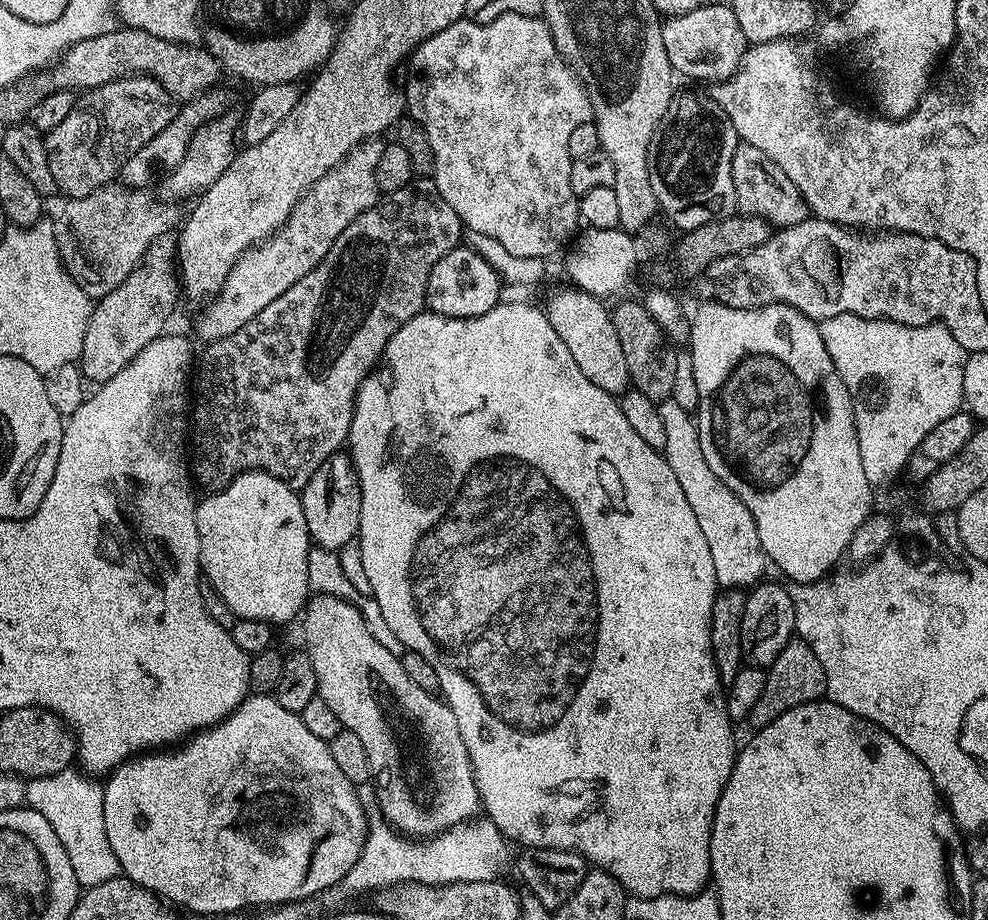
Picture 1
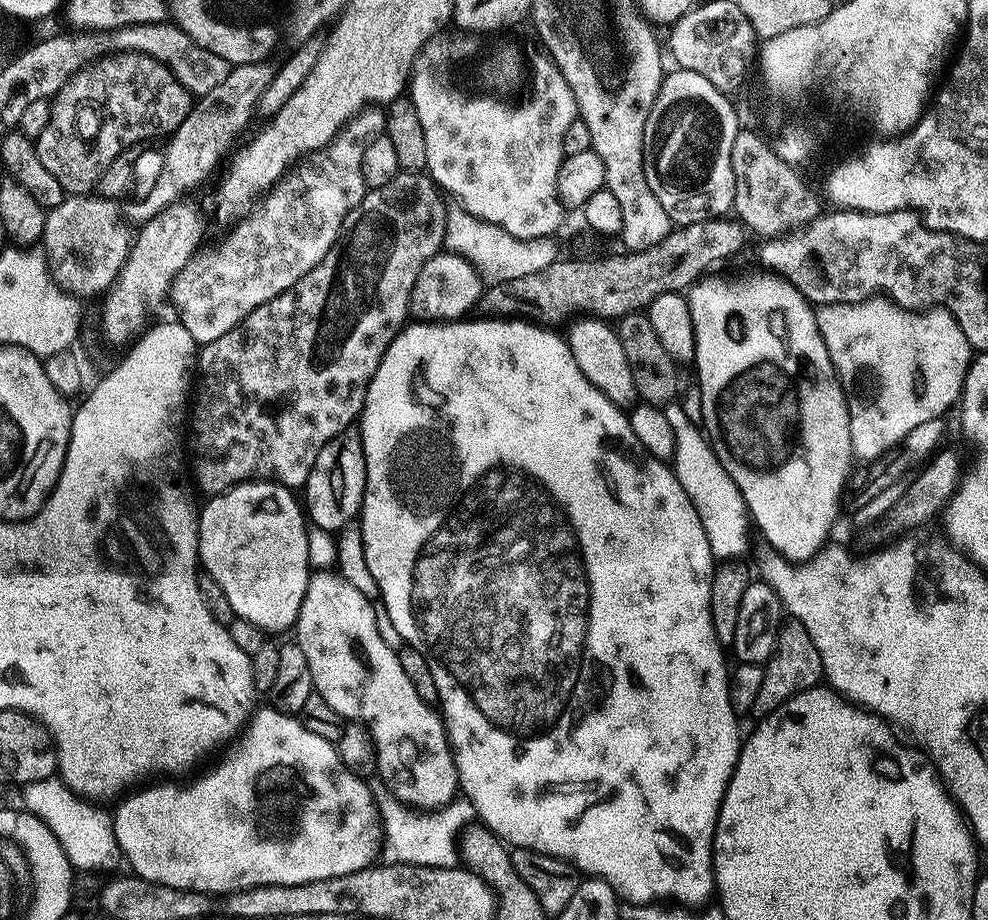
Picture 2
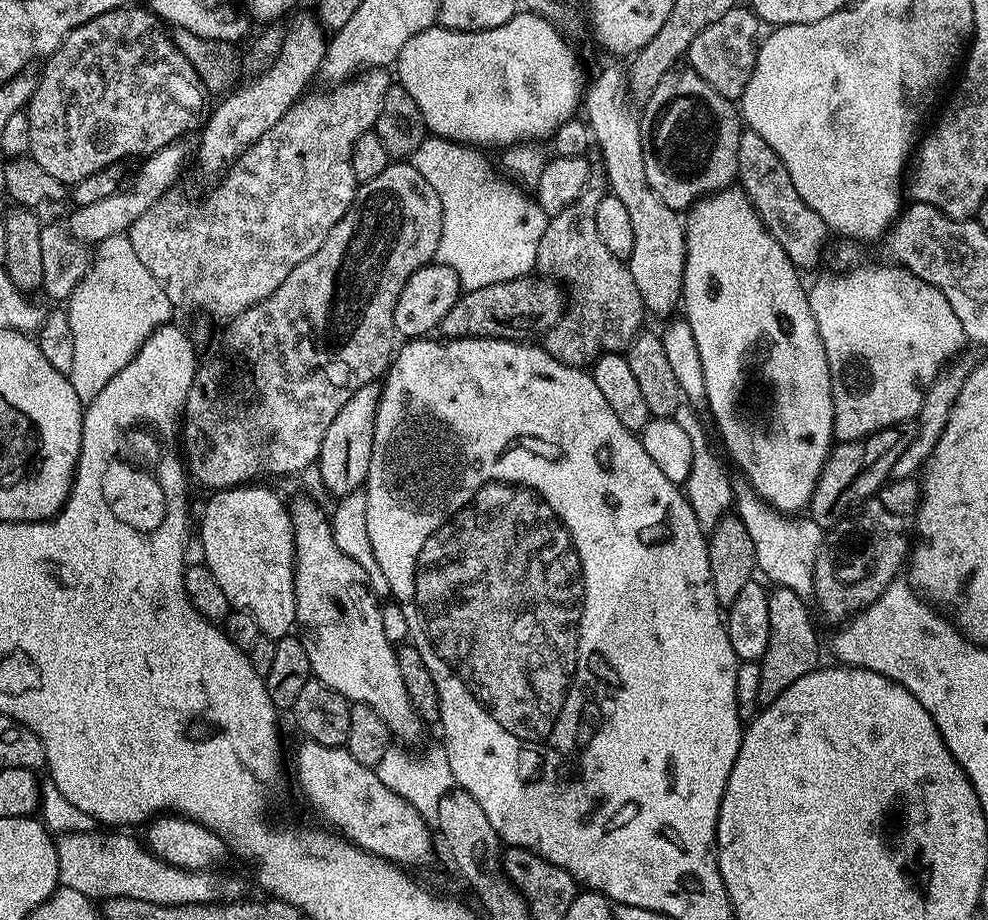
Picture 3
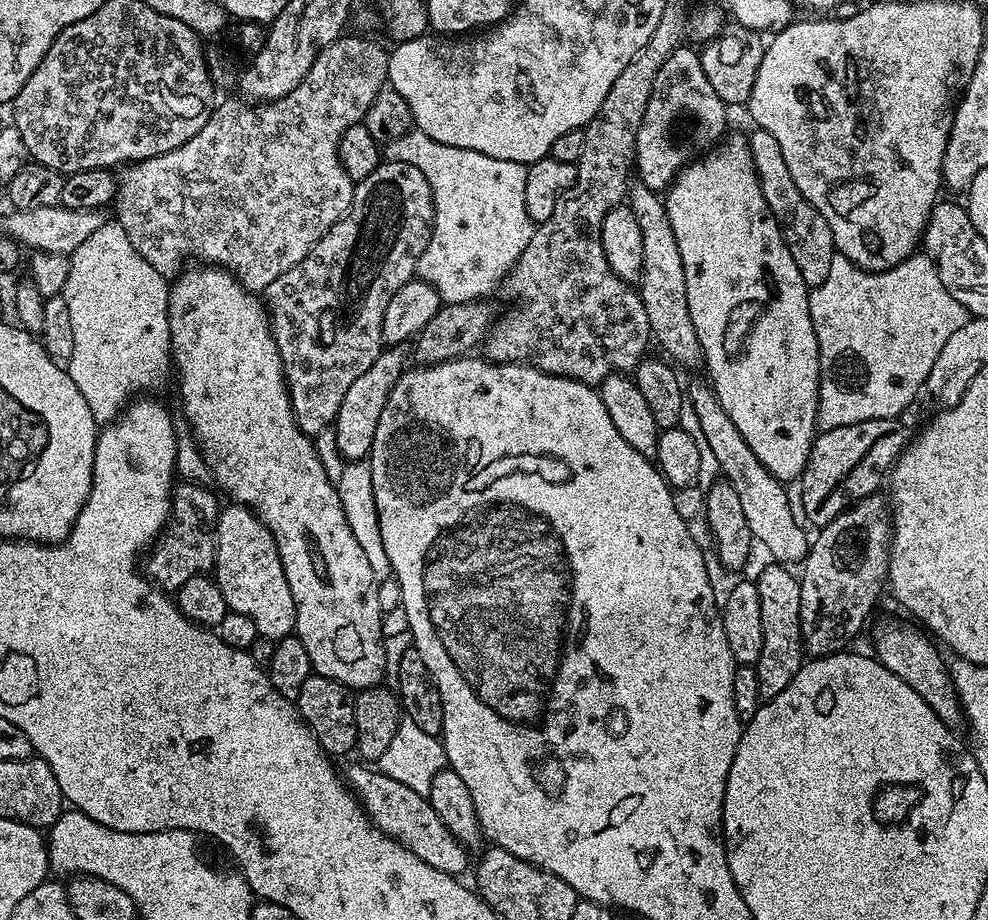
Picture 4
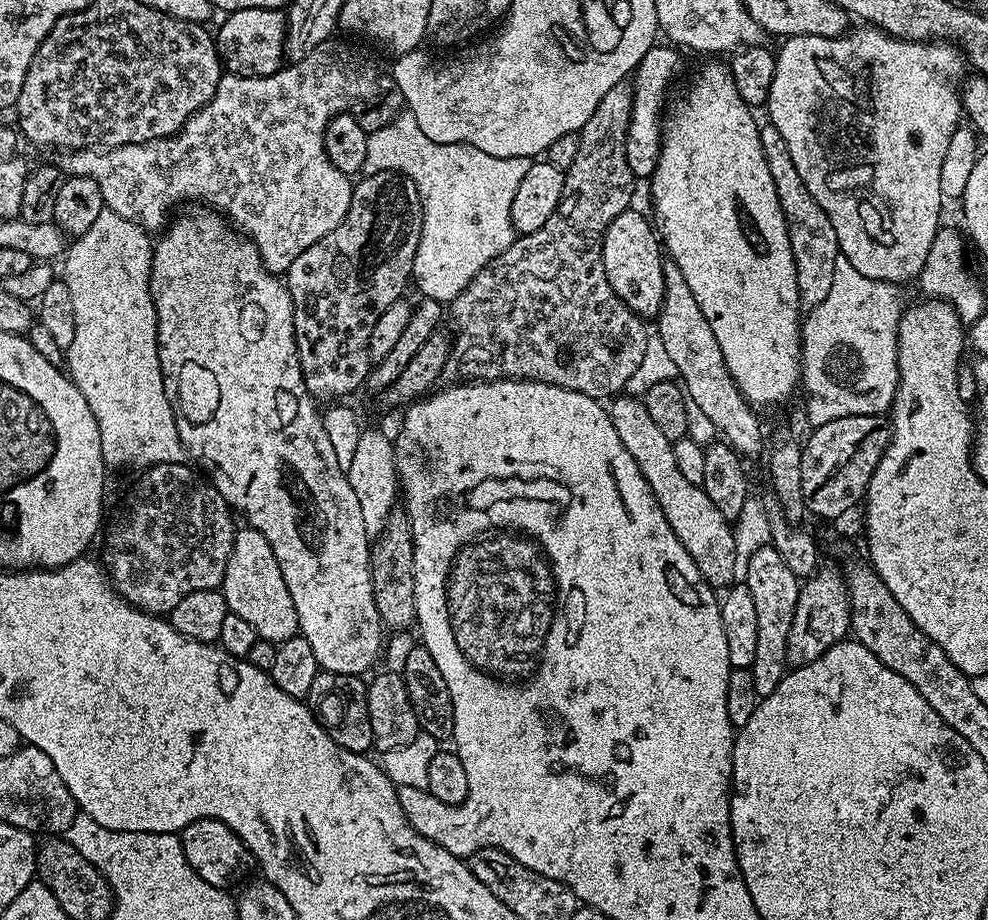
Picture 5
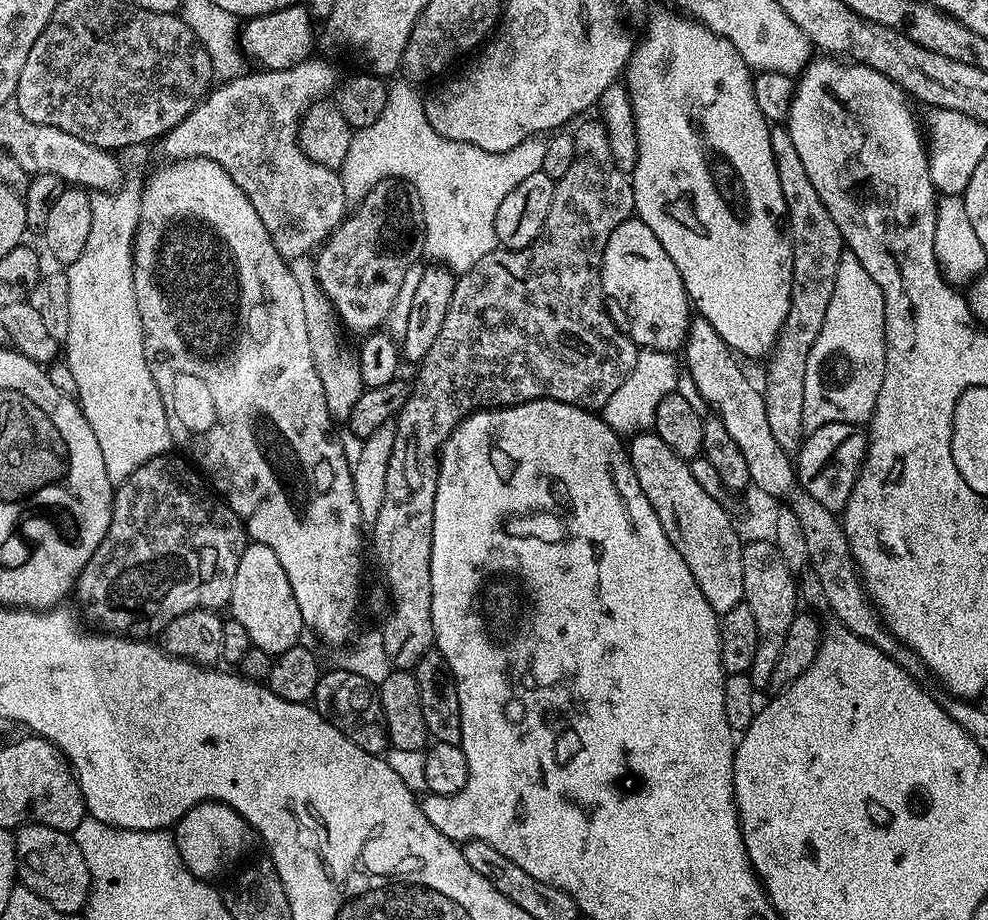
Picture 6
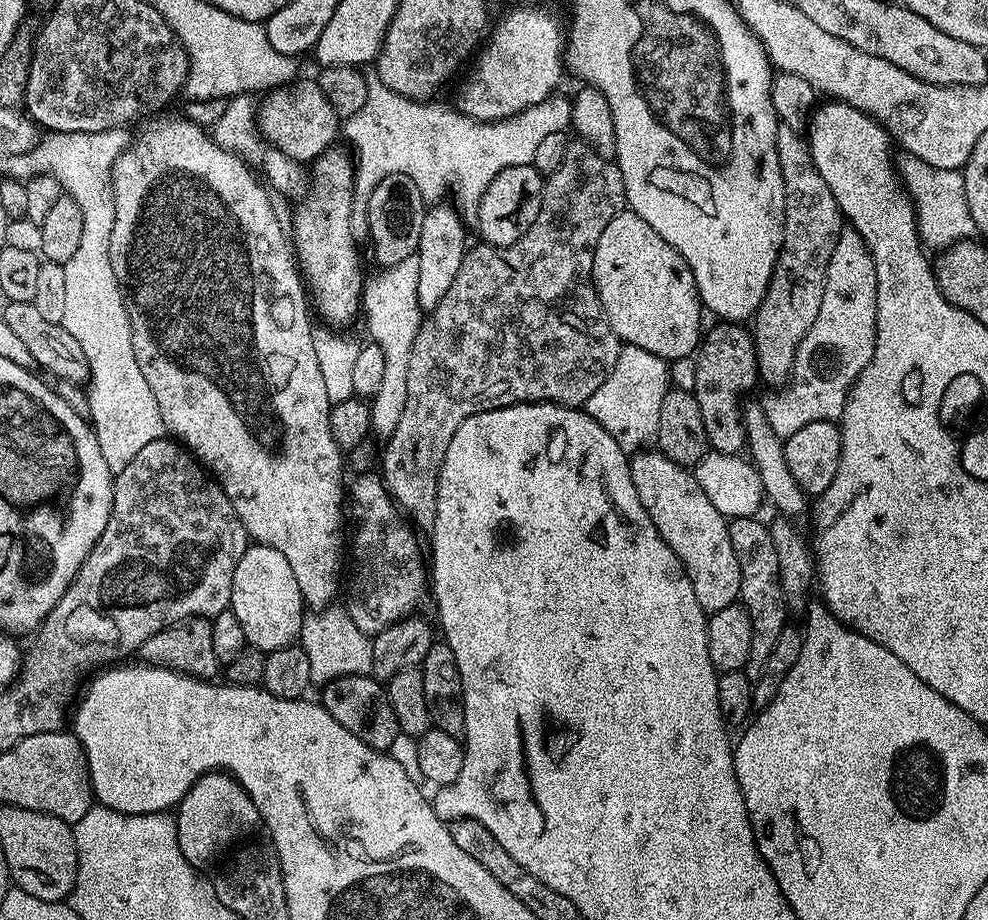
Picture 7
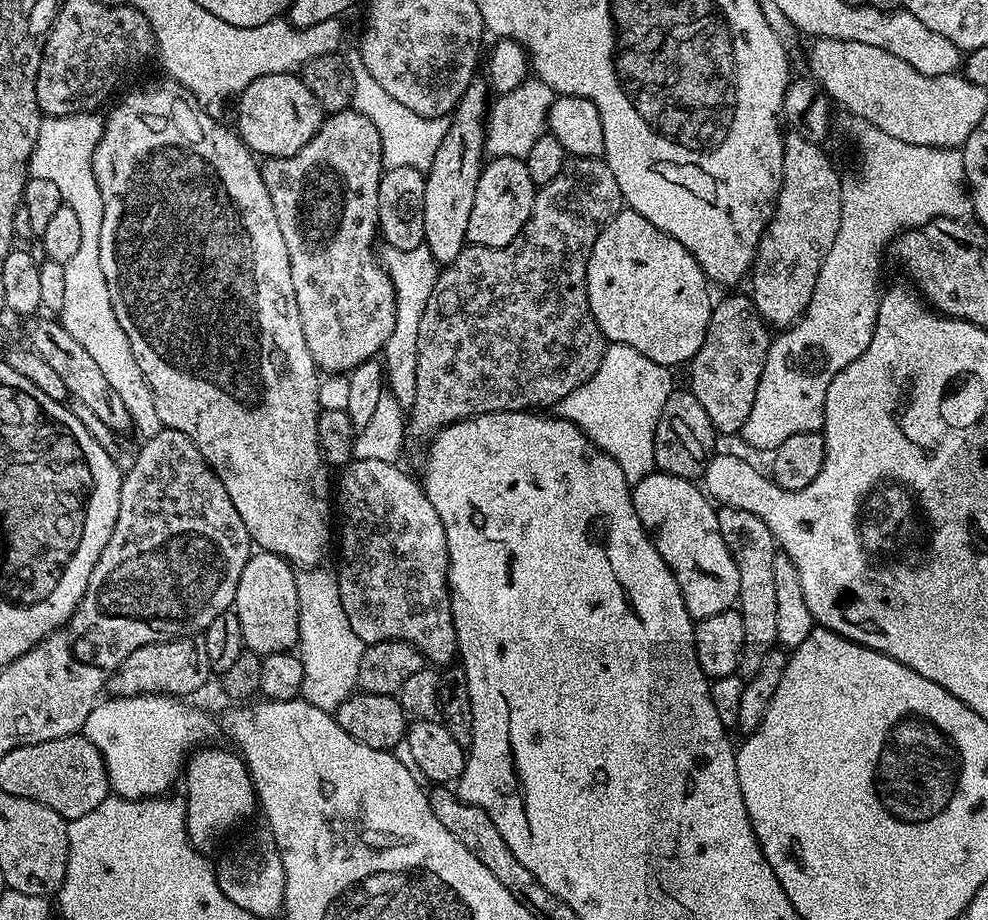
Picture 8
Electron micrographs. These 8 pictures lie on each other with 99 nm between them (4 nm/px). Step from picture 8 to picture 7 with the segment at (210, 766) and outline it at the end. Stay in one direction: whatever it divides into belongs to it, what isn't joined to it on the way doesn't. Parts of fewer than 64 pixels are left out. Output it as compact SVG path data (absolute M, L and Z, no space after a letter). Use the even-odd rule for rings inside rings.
M220 771L208 772L182 797L175 809L176 833L178 846L190 862L190 866L197 870L204 870L211 860L216 860L235 840L248 836L262 821L250 794L235 778Z

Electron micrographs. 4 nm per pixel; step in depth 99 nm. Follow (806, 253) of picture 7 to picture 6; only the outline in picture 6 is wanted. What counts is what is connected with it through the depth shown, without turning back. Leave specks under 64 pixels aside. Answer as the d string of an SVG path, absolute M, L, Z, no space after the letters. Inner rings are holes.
M776 126L770 131L770 146L774 150L774 162L778 166L778 182L782 182L782 198L786 202L788 215L788 236L792 239L792 301L786 314L786 322L782 322L782 330L776 336L776 344L767 357L768 373L764 376L762 391L766 402L766 419L770 422L770 431L778 441L778 446L789 454L800 451L800 445L806 435L802 426L802 398L806 390L806 358L810 354L810 346L814 346L814 338L822 330L822 318L826 318L826 306L830 306L830 294L834 294L834 278L838 270L840 256L846 251L846 245L838 226L834 226L834 218L830 218L830 210L822 206L822 198L818 198L818 190L814 190L810 177L806 175L806 166L802 166L802 158L790 139L787 127Z

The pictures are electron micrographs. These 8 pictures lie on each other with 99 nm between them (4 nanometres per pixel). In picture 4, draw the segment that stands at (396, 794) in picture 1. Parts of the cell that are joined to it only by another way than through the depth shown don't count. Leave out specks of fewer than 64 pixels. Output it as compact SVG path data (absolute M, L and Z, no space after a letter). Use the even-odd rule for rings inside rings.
M196 266L200 268L185 267L171 281L168 289L168 317L170 318L170 338L172 339L171 355L174 357L174 376L180 379L180 400L184 403L183 419L187 421L196 437L201 452L204 453L204 461L212 471L212 479L215 487L228 495L237 504L243 504L250 508L252 513L270 530L274 542L278 546L278 554L282 558L282 570L286 574L286 582L290 586L290 594L294 598L296 607L296 626L294 635L306 646L306 654L310 654L310 662L315 675L334 678L342 682L347 688L359 690L361 688L375 688L381 683L384 676L384 648L380 645L382 633L380 622L382 619L382 607L380 608L380 596L376 593L377 581L370 570L370 562L363 552L362 546L358 546L358 538L350 534L350 524L346 522L346 514L342 510L342 502L336 493L336 485L330 479L320 456L316 453L313 437L306 435L298 426L296 415L292 409L292 399L288 397L288 385L284 382L284 367L282 358L278 354L278 346L272 337L272 325L268 322L268 309L265 301L255 292L249 292L243 288L235 276L225 272L223 268L215 266Z

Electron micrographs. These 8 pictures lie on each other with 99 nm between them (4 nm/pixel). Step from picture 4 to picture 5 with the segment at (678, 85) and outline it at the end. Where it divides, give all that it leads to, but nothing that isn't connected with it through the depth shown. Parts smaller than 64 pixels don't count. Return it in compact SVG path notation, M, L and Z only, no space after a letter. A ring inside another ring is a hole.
M657 43L644 55L630 82L632 117L628 127L628 164L632 168L633 177L636 178L652 176L656 172L656 163L660 160L659 154L656 153L660 148L660 115L664 112L664 99L668 96L668 87L680 72L681 53L675 47L663 43Z

